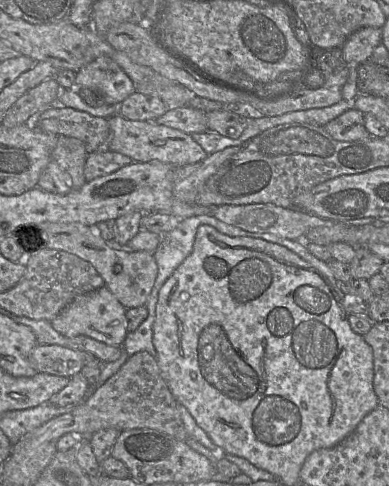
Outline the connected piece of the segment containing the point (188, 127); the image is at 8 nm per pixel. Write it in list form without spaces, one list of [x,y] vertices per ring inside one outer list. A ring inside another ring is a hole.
[[[189,106],[169,108],[164,115],[154,122],[178,129],[190,135],[208,130],[206,112]]]

